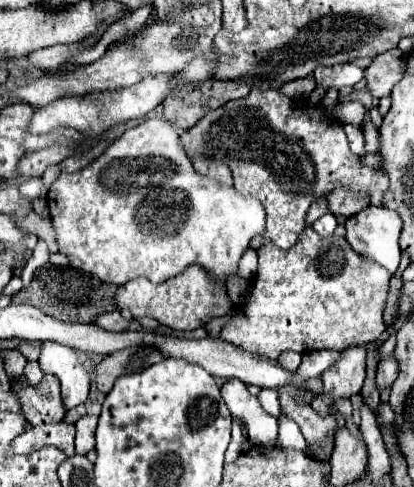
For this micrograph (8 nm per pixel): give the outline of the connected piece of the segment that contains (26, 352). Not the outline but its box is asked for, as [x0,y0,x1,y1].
[16,341,42,361]

